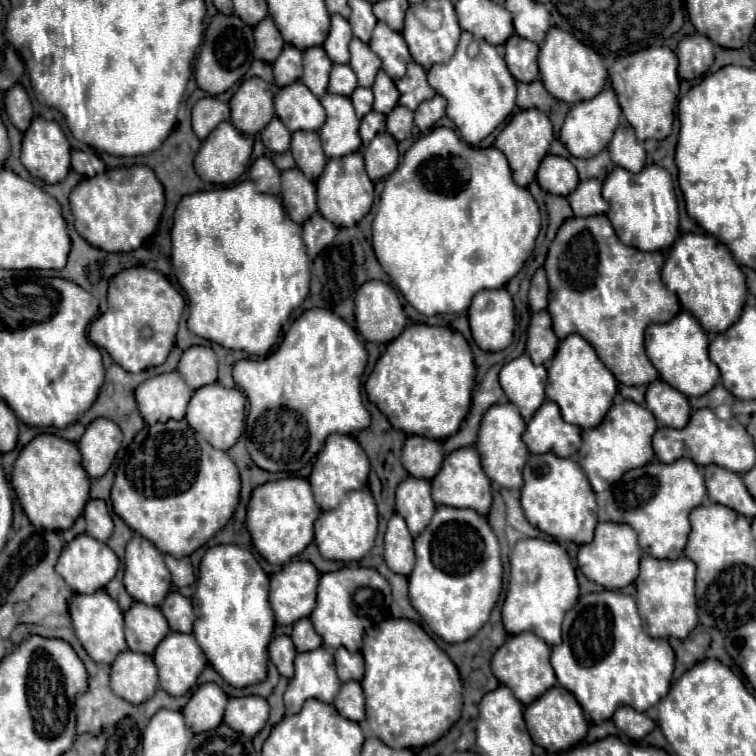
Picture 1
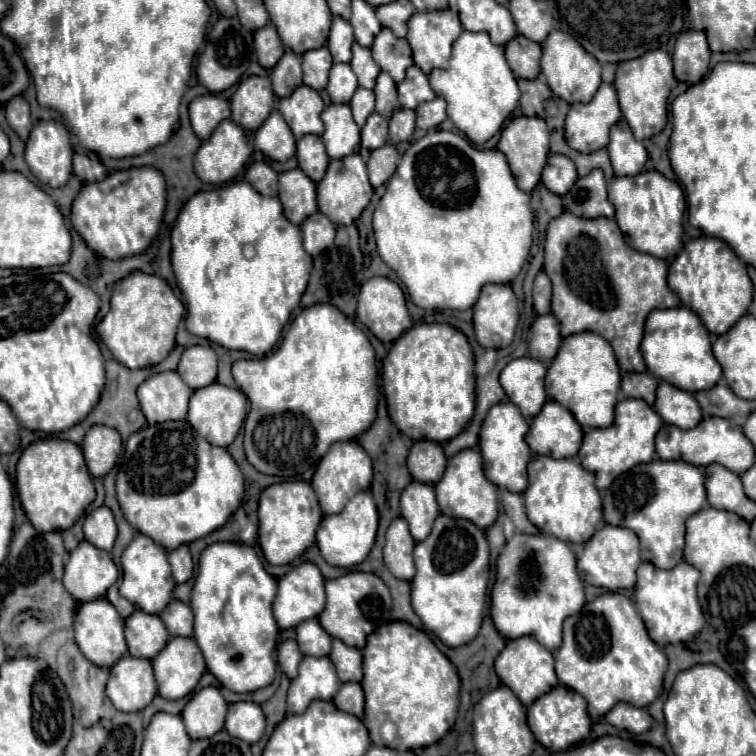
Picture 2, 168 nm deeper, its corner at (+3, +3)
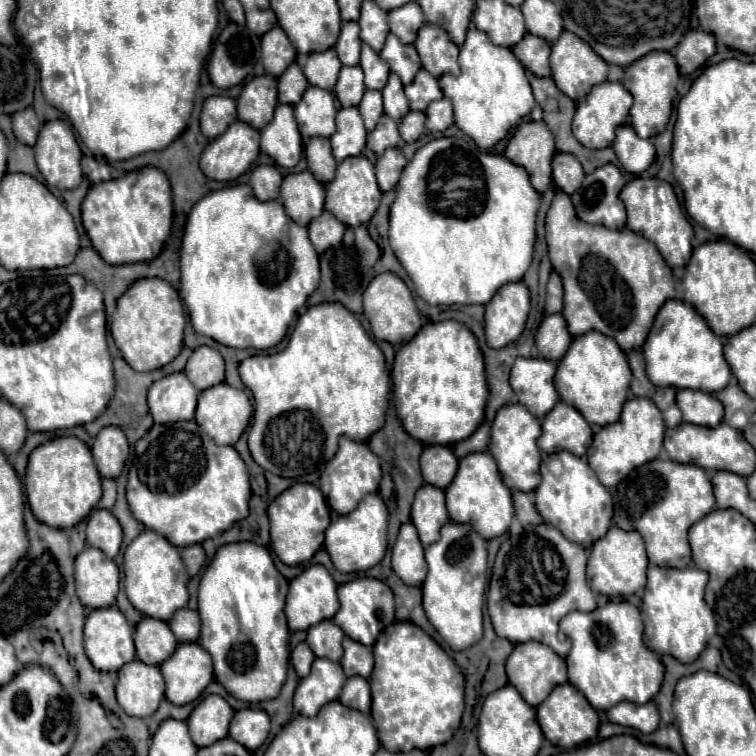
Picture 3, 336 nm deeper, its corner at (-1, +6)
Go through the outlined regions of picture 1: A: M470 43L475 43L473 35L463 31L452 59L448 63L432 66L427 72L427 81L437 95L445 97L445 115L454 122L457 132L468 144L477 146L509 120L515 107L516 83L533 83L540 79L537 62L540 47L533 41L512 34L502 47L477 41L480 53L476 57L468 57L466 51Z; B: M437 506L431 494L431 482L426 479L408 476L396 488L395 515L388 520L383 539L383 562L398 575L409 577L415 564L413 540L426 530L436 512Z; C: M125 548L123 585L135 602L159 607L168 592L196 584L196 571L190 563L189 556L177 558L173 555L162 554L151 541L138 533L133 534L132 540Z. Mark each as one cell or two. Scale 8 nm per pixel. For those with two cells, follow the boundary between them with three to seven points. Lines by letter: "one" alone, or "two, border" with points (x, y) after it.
A: two, border (502, 47), (504, 62), (516, 82)
B: two, border (395, 514), (400, 515), (405, 521), (413, 539)
C: two, border (165, 554), (163, 560), (169, 571), (174, 588)

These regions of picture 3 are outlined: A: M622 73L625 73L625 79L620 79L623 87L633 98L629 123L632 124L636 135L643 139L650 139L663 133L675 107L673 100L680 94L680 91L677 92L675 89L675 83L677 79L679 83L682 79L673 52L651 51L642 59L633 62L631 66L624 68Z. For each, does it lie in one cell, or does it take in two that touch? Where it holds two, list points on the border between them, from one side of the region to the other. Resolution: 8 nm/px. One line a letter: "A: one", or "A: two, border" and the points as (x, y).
A: one

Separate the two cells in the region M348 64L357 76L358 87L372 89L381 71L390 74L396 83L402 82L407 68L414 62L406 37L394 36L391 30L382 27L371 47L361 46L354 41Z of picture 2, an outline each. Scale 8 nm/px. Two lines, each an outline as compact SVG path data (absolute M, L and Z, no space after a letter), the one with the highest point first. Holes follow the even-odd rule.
M382 27L370 49L372 58L375 59L380 70L390 74L396 83L402 82L407 68L414 65L411 46L406 37L394 36L388 28Z
M354 41L352 45L352 58L348 62L351 69L354 70L357 76L358 87L372 89L375 87L376 78L381 73L379 65L372 58L370 47L361 46Z

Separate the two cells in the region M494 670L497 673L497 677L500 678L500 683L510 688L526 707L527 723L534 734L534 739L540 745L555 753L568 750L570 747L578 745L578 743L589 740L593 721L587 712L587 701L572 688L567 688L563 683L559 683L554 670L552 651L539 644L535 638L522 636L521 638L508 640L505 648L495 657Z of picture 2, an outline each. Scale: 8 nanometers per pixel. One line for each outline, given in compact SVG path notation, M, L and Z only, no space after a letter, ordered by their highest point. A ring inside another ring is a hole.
M531 636L508 640L505 648L495 657L494 670L500 678L500 683L510 688L525 707L531 706L548 690L559 685L559 679L554 670L552 651Z
M563 683L551 688L531 706L526 707L526 715L534 739L552 753L568 750L589 740L593 721L587 712L587 701Z

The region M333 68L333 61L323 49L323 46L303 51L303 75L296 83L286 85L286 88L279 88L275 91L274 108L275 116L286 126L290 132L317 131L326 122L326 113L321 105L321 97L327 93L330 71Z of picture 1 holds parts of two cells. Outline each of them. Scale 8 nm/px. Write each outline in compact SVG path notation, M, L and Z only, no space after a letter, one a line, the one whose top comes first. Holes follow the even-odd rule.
M323 46L303 51L303 75L301 82L314 93L316 97L321 98L327 93L330 71L333 68L333 61L323 49Z
M301 80L279 88L274 96L275 116L290 132L317 131L326 122L321 98L316 97Z

